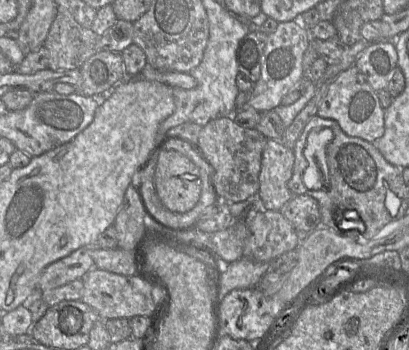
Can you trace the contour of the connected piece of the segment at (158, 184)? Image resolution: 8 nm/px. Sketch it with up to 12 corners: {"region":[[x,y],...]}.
{"region":[[175,150],[159,153],[154,182],[172,212],[201,195],[198,167]]}

